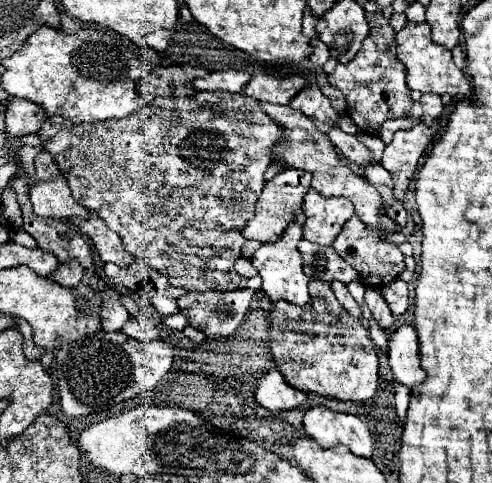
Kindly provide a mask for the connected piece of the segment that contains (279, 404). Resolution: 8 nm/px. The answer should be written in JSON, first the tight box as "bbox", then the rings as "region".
{"bbox":[254,368,306,412],"region":[[[278,368],[266,372],[256,384],[256,390],[254,390],[256,402],[272,412],[292,410],[292,408],[298,408],[302,402],[306,402],[304,392],[298,392],[296,388],[286,384],[288,382],[284,380],[284,374]]]}

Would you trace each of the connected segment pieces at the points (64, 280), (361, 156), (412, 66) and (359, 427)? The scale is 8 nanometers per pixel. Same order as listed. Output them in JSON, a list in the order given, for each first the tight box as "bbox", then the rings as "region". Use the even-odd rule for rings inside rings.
[{"bbox":[52,260,84,288],"region":[[[68,260],[68,264],[64,262],[58,264],[58,270],[52,274],[52,280],[58,282],[60,286],[74,288],[82,282],[82,276],[84,276],[84,268],[80,268],[80,264],[76,264],[74,260]]]},{"bbox":[328,128,378,166],"region":[[[330,128],[328,132],[330,136],[330,142],[340,150],[344,152],[344,156],[358,164],[358,166],[368,166],[368,164],[376,164],[378,160],[374,158],[374,154],[356,138],[356,136],[350,136],[350,134],[344,134],[340,128]]]},{"bbox":[396,22,470,96],"region":[[[408,22],[398,34],[396,34],[396,44],[398,44],[398,58],[406,66],[406,84],[410,90],[418,90],[422,94],[434,92],[434,94],[464,94],[470,96],[470,82],[464,76],[460,68],[456,68],[452,54],[448,48],[438,46],[432,42],[430,36],[430,26],[426,22],[422,24],[412,24]]]},{"bbox":[302,406,374,458],"region":[[[326,406],[310,408],[302,418],[304,430],[322,448],[332,448],[338,444],[348,446],[356,456],[370,458],[374,450],[374,438],[368,426],[352,414],[340,414]]]}]

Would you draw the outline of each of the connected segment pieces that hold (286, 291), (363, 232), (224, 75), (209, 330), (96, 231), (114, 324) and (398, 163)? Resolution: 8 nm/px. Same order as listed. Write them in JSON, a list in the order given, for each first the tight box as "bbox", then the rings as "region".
[{"bbox":[252,222,310,306],"region":[[[292,222],[284,236],[278,242],[270,242],[270,244],[262,244],[260,250],[256,250],[256,254],[252,256],[252,266],[258,270],[258,276],[262,278],[262,292],[270,302],[278,302],[278,300],[286,300],[290,304],[296,306],[306,306],[310,302],[308,296],[308,276],[302,272],[302,258],[298,252],[298,242],[302,240],[302,226]]]},{"bbox":[332,216,404,288],"region":[[[352,216],[342,232],[338,234],[338,238],[334,240],[332,248],[344,258],[348,260],[348,264],[352,264],[352,268],[356,268],[356,272],[360,272],[360,282],[370,286],[370,288],[382,288],[384,284],[390,284],[392,280],[398,278],[398,274],[404,270],[404,254],[400,252],[400,248],[396,244],[388,244],[386,236],[396,232],[396,224],[384,216],[384,224],[380,224],[380,228],[368,228],[358,216]]]},{"bbox":[194,70,252,92],"region":[[[220,70],[212,72],[206,78],[198,78],[194,82],[196,90],[228,90],[228,92],[242,92],[244,84],[252,78],[252,74],[242,72],[242,70]]]},{"bbox":[178,290,252,338],"region":[[[232,290],[232,292],[188,292],[178,300],[180,310],[186,314],[190,320],[190,326],[202,330],[208,338],[222,338],[222,336],[232,336],[238,326],[244,322],[246,314],[250,312],[250,302],[252,302],[252,290]]]},{"bbox":[78,214,134,266],"region":[[[96,214],[90,216],[88,220],[84,220],[78,226],[78,232],[92,240],[92,244],[98,250],[102,262],[114,262],[118,266],[128,266],[134,260],[134,256],[130,252],[126,252],[126,248],[122,244],[122,238],[116,232],[112,232],[106,226],[106,222]]]},{"bbox":[102,290,128,332],"region":[[[116,290],[112,294],[102,292],[104,296],[104,306],[102,306],[102,330],[106,332],[116,332],[122,330],[122,326],[128,322],[128,312],[122,306]]]},{"bbox":[380,122,432,200],"region":[[[418,122],[408,130],[398,130],[394,134],[394,140],[384,148],[380,164],[392,174],[394,196],[398,200],[404,198],[408,182],[412,180],[418,162],[424,156],[424,150],[430,142],[432,142],[432,130],[424,122]]]}]

